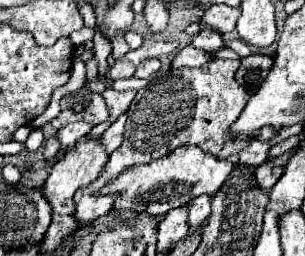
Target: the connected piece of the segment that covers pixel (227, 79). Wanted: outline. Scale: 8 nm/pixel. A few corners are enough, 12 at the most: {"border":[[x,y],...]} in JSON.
{"border":[[239,60],[157,76],[127,110],[123,144],[75,192],[75,218],[109,214],[99,194],[127,168],[181,146],[217,156],[251,98]]}

